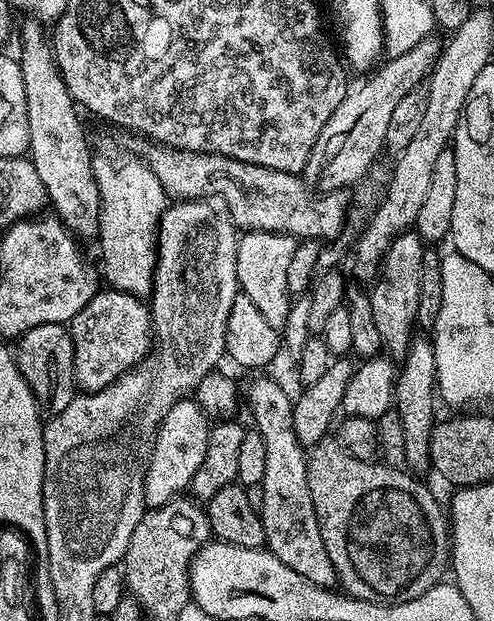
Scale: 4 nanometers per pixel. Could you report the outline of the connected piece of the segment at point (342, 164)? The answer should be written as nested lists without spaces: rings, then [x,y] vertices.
[[[437,36],[424,38],[415,44],[415,48],[411,48],[411,52],[403,52],[403,56],[382,61],[358,90],[350,89],[346,93],[343,104],[339,104],[339,108],[331,112],[331,120],[323,124],[323,132],[319,132],[319,140],[315,140],[315,148],[303,171],[304,177],[318,191],[353,188],[372,168],[373,161],[385,150],[391,112],[395,112],[399,100],[403,100],[407,92],[418,89],[423,80],[428,79],[441,55],[442,45],[442,39],[437,39]]]

